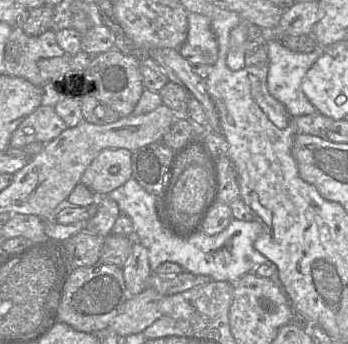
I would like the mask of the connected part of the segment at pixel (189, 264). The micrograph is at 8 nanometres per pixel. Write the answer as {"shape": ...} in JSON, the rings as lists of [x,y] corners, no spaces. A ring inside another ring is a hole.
{"shape":[[[133,177],[111,191],[108,196],[117,203],[120,213],[131,219],[134,240],[147,249],[151,274],[162,263],[174,262],[181,265],[183,271],[206,275],[213,281],[228,281],[235,284],[245,274],[254,272],[260,264],[266,264],[274,271],[270,278],[286,294],[277,266],[254,248],[254,241],[262,233],[262,225],[258,221],[242,221],[234,218],[216,235],[207,235],[201,230],[190,238],[181,238],[173,235],[161,223],[157,212],[159,197],[148,193]]]}

